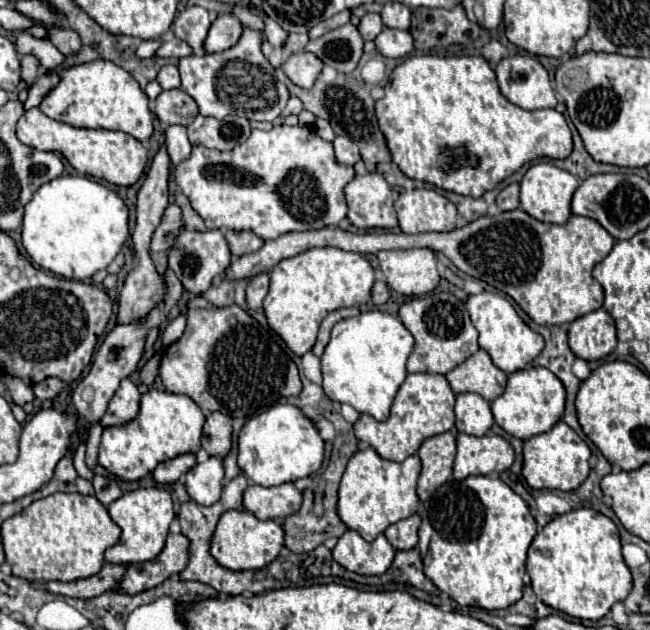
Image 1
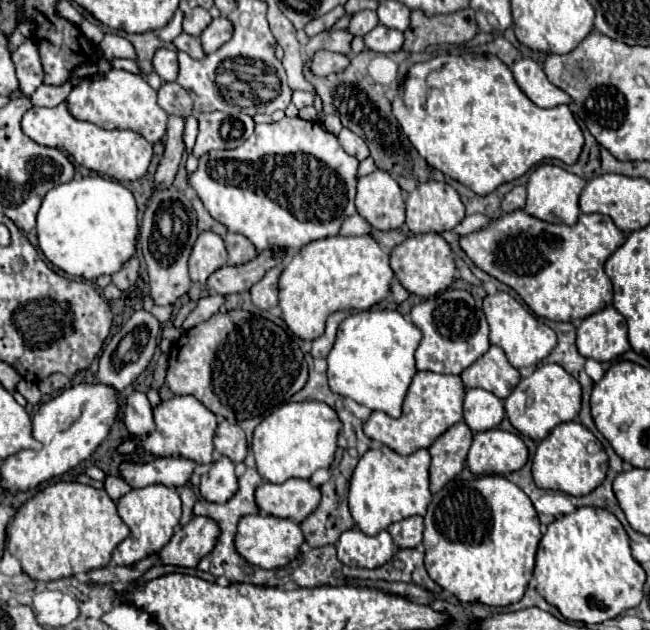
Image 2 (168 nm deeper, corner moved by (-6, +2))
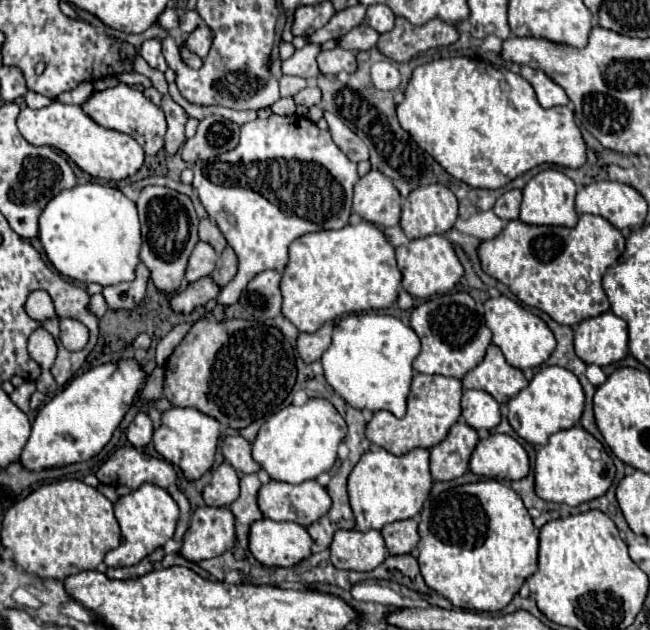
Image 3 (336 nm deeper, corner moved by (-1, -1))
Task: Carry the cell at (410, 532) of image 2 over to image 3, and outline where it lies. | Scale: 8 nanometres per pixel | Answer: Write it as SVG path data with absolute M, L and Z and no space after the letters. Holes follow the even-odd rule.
M403 519L403 521L389 523L381 529L381 535L383 535L391 555L411 553L419 543L419 533L417 533L417 521L415 519Z

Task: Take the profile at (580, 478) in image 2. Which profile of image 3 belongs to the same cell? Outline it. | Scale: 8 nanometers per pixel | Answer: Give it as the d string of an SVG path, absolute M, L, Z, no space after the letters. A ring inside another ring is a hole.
M581 425L557 431L547 445L539 447L535 459L535 493L545 501L567 503L571 507L601 497L613 483L615 465L605 447Z

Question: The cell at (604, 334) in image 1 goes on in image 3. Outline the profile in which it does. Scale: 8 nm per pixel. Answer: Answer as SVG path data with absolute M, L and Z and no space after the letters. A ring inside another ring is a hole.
M611 311L585 319L575 329L575 353L587 365L611 365L627 355L627 323Z

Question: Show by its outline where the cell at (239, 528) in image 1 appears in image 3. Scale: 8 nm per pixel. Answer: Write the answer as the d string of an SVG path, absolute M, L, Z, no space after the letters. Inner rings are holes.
M267 517L249 529L249 551L265 567L293 567L311 555L313 539L299 523L277 523Z

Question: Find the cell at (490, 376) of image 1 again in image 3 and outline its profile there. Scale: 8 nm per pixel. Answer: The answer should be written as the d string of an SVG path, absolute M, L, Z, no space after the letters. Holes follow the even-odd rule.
M489 345L485 359L475 369L471 369L461 381L465 389L487 391L499 403L507 403L527 385L523 373L505 361L497 345Z

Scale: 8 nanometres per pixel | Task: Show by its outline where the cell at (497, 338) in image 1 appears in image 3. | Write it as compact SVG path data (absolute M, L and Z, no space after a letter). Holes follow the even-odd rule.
M501 295L485 301L485 323L493 333L493 343L503 351L507 363L517 369L539 367L549 359L551 351L555 349L555 337L547 323L509 297Z

